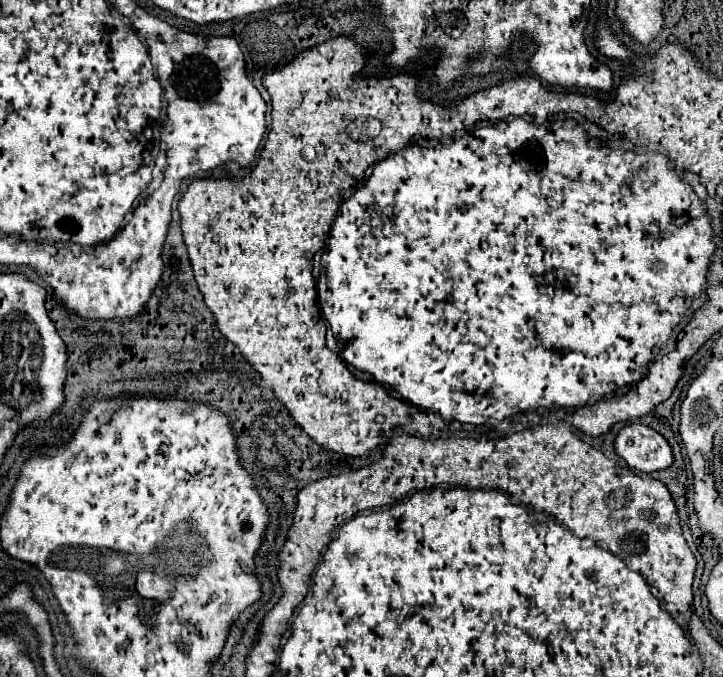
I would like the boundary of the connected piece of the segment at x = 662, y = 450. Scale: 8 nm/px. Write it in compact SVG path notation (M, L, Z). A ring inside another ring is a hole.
M643 424L621 428L615 450L629 468L639 472L659 472L673 464L673 452L667 440Z

